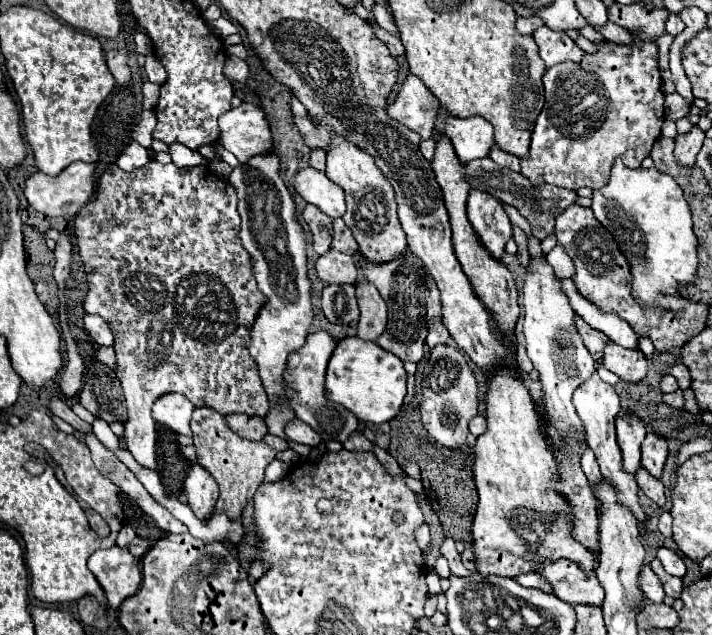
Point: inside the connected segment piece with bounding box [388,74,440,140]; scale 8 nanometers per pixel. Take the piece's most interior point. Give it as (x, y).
(415, 107)

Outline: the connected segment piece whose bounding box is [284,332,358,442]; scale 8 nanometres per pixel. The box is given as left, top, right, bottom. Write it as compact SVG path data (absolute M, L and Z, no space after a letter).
M326 332L310 334L306 338L306 344L288 356L284 380L286 380L286 386L292 390L292 394L288 396L288 404L294 408L296 416L302 422L306 422L314 432L318 432L326 442L328 440L344 442L358 428L358 418L344 406L338 406L324 396L326 366L328 366L328 360L330 360L334 348L336 348L336 342L330 334L326 334Z

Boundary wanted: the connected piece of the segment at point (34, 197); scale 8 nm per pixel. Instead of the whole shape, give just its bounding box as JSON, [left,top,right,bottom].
[26,162,94,216]

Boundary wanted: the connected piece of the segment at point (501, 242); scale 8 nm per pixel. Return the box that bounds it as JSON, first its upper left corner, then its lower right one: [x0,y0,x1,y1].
[466,190,512,260]

